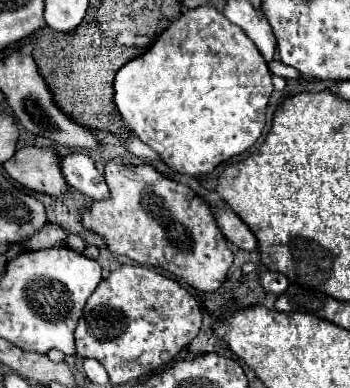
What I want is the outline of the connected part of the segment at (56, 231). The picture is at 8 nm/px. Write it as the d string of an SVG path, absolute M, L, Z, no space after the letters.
M45 224L37 234L33 234L35 238L29 238L25 242L21 242L23 248L31 248L31 250L41 250L41 248L49 248L55 244L67 244L67 232L61 226L55 224Z

